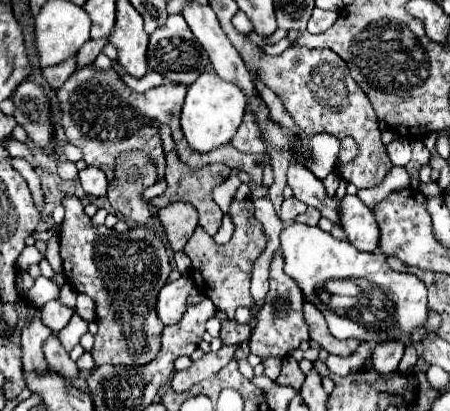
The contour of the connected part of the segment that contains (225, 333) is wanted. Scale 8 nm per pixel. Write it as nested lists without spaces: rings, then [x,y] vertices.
[[[227,319],[227,321],[221,323],[219,339],[221,339],[223,345],[237,345],[237,343],[249,339],[249,335],[251,335],[251,327],[249,325],[241,325],[235,319],[231,319],[231,321]]]

